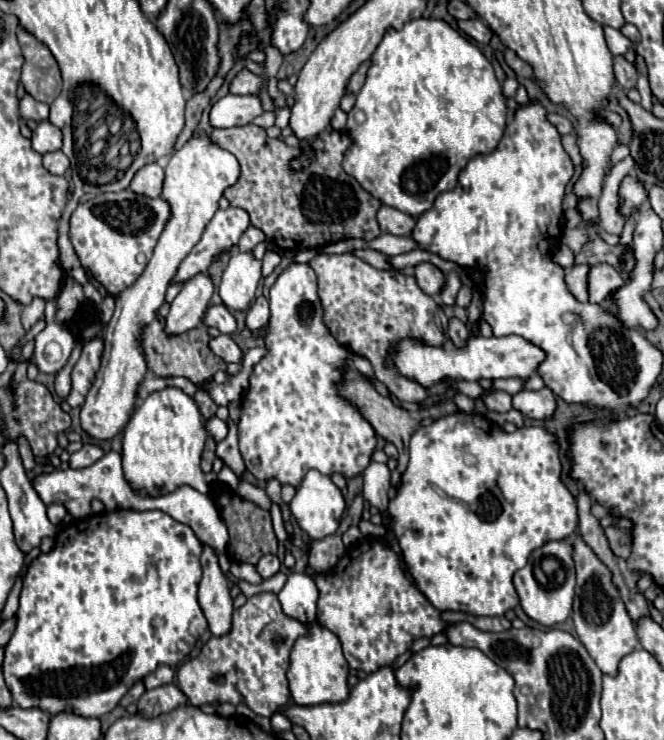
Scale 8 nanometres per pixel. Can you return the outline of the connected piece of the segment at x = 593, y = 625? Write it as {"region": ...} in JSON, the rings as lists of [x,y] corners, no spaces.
{"region":[[[579,533],[571,541],[571,547],[573,547],[575,569],[577,569],[573,623],[577,629],[579,641],[587,647],[589,655],[595,659],[597,667],[603,673],[615,675],[619,659],[623,655],[627,655],[627,651],[633,651],[639,645],[639,641],[635,639],[633,621],[625,609],[625,603],[619,595],[619,589],[613,583],[611,569],[593,553],[593,549],[583,541],[583,537]]]}

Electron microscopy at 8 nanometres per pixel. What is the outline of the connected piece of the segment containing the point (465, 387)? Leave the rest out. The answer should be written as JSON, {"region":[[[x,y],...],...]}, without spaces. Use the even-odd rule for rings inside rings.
{"region":[[[459,383],[459,387],[455,387],[455,389],[459,389],[461,393],[465,393],[465,395],[471,397],[471,399],[483,397],[483,393],[485,393],[479,383]]]}

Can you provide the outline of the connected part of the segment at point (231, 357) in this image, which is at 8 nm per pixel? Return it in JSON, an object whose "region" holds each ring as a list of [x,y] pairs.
{"region":[[[219,335],[217,339],[211,339],[211,349],[215,355],[219,355],[227,365],[229,363],[241,363],[245,357],[245,351],[229,337],[229,335]]]}

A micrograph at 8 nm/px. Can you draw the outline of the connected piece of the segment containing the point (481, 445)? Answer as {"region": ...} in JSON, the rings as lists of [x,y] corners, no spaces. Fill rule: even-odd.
{"region":[[[457,411],[453,415],[441,417],[433,421],[427,427],[419,427],[409,443],[409,465],[405,473],[401,475],[401,483],[397,487],[395,499],[389,503],[389,513],[393,517],[393,529],[395,537],[399,541],[403,561],[407,565],[407,571],[411,573],[415,587],[429,599],[429,603],[439,609],[439,611],[461,611],[467,615],[487,615],[487,617],[497,617],[505,615],[509,609],[519,605],[519,595],[513,585],[513,575],[519,571],[529,555],[543,547],[549,541],[561,541],[565,537],[571,537],[577,531],[579,519],[577,519],[577,503],[567,485],[561,479],[563,463],[559,457],[559,443],[557,435],[547,431],[545,427],[521,427],[515,433],[505,433],[497,423],[489,421],[485,415],[475,415],[475,413],[463,413]]]}

